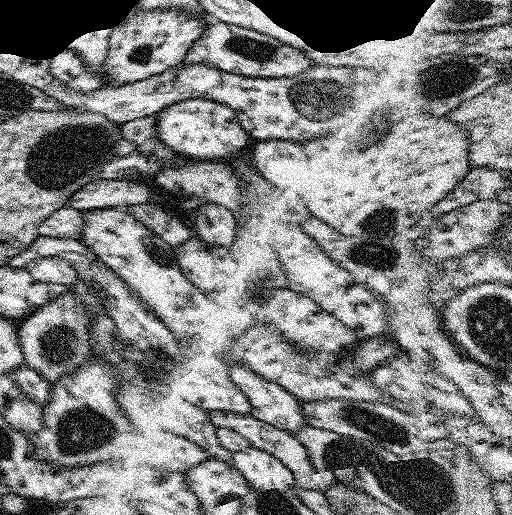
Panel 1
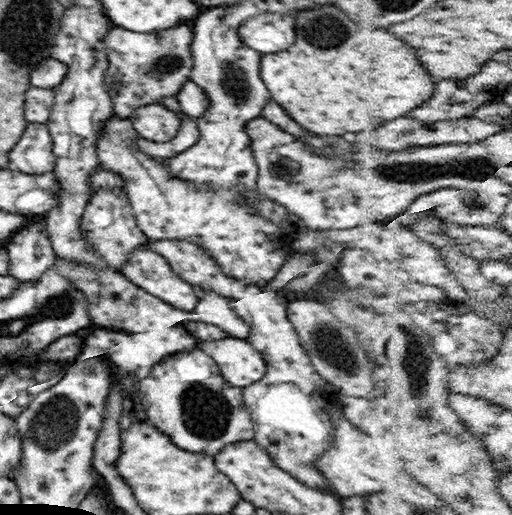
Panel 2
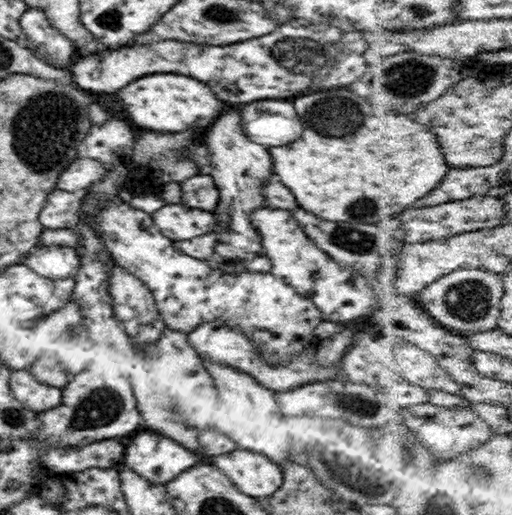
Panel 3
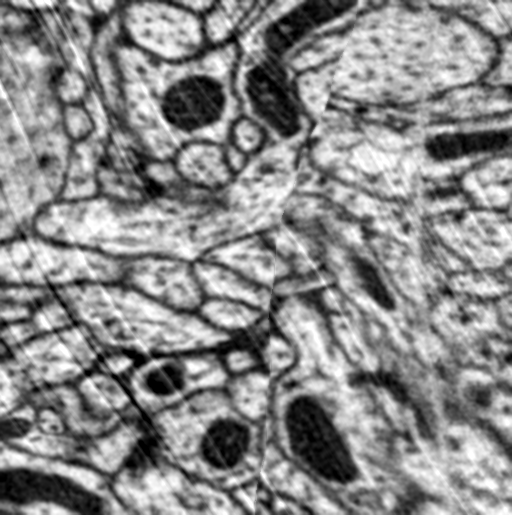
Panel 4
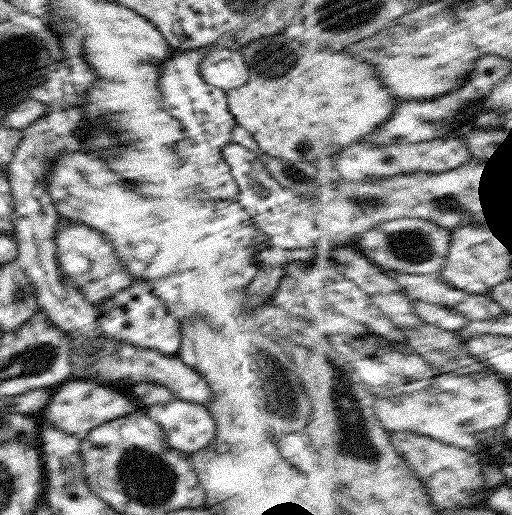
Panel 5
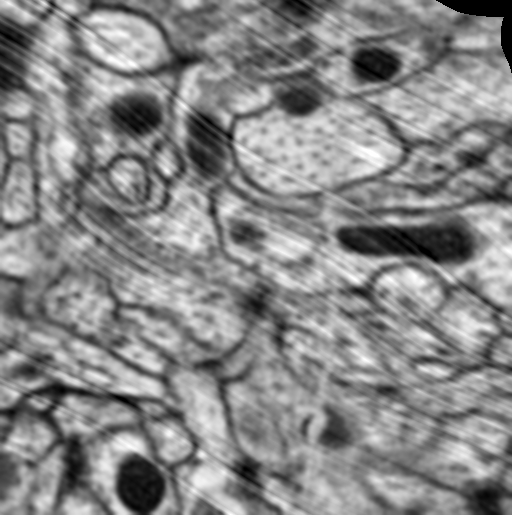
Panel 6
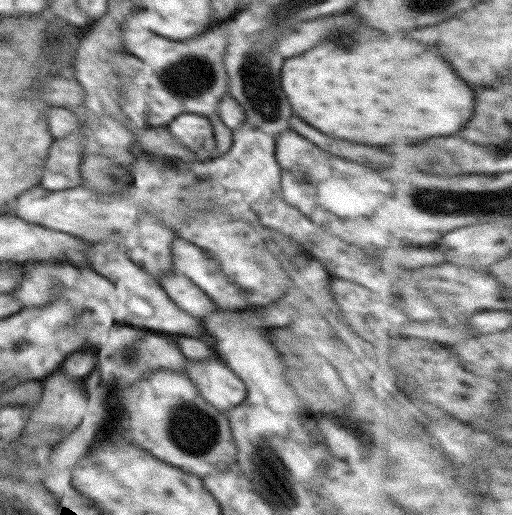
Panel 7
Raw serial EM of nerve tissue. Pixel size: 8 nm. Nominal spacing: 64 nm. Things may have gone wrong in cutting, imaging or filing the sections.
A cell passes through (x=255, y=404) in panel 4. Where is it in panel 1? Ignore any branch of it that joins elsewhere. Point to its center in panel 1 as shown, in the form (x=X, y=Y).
(x=266, y=472)

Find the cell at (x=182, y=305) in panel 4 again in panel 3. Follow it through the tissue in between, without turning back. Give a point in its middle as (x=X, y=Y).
(x=133, y=304)

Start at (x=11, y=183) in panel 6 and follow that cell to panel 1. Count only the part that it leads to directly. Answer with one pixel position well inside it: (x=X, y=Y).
(x=53, y=270)

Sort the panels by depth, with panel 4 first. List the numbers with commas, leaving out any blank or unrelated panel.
4, 7, 6, 2, 5, 3, 1

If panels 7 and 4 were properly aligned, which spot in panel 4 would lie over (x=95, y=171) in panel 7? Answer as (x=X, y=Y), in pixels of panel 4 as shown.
(x=112, y=178)

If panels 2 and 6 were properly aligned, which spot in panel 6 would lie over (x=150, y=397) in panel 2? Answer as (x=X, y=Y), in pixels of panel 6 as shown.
(x=89, y=462)

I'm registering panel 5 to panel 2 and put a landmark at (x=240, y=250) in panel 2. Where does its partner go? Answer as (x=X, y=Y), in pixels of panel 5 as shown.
(x=219, y=265)

